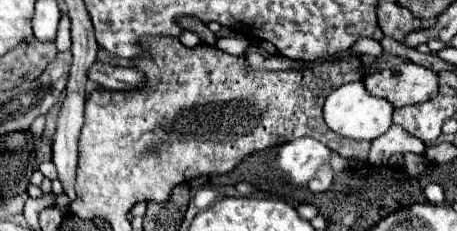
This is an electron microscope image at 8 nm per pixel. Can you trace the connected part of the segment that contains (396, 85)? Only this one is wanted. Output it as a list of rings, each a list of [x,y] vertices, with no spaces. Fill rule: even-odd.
[[[401,63],[393,69],[383,69],[363,79],[367,91],[389,99],[395,107],[417,105],[433,99],[439,93],[437,73],[415,63]]]

